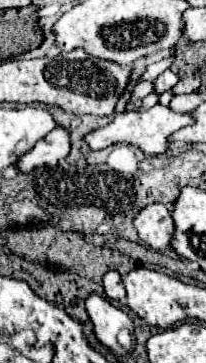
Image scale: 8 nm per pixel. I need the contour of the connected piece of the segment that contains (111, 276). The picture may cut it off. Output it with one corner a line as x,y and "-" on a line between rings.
108,270
108,272
104,274
102,284
104,284
104,292
106,292
106,296
108,296
110,300
124,300
124,298
126,298
126,288
124,288
124,284
122,284
120,272

